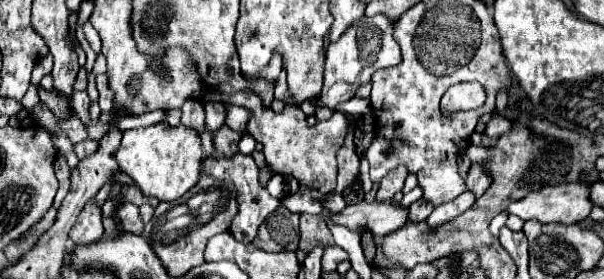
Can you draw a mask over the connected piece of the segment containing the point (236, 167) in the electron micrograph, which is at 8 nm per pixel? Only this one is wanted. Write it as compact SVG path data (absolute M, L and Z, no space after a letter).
M235 154L233 158L207 158L205 164L203 164L203 174L211 174L211 176L221 178L221 180L231 180L235 184L237 200L239 200L239 212L233 218L233 224L231 224L229 232L235 236L235 240L241 240L243 244L253 242L261 222L281 204L265 188L259 186L259 182L257 182L259 168L257 168L255 160L251 156L245 156L245 154Z

